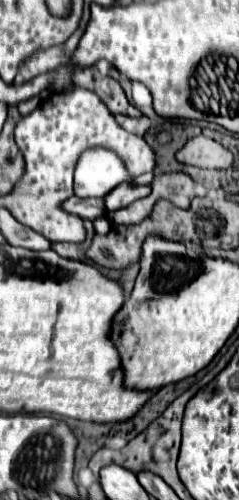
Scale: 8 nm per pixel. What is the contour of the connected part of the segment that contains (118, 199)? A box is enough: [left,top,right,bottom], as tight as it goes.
[103,184,151,212]

